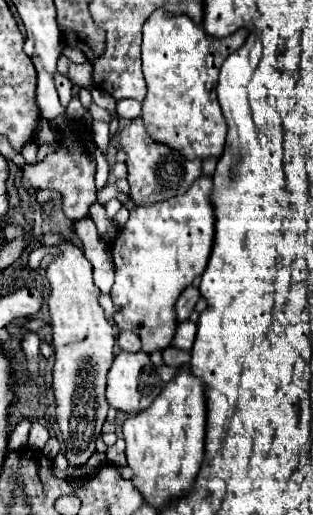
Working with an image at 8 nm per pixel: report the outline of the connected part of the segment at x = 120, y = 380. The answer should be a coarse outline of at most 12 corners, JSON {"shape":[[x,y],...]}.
{"shape":[[119,351],[107,401],[139,413],[163,389],[145,351]]}

